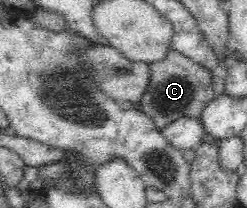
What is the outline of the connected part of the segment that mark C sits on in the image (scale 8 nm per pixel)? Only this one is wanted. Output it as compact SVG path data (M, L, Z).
M169 49L165 59L146 64L148 82L137 109L147 115L157 129L161 130L182 118L199 119L207 104L215 100L211 86L212 74L178 51Z

